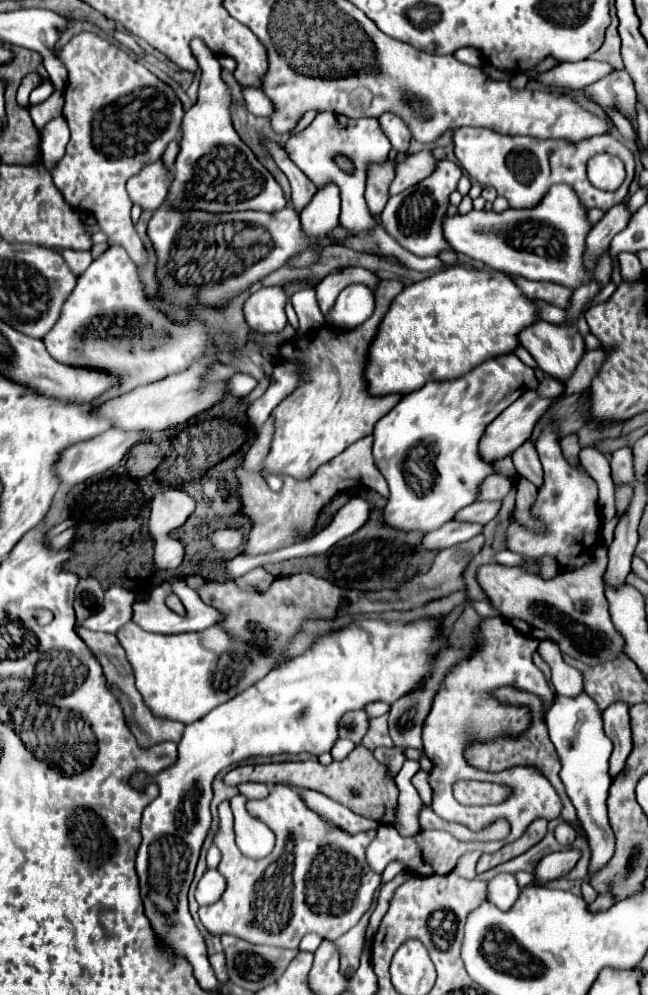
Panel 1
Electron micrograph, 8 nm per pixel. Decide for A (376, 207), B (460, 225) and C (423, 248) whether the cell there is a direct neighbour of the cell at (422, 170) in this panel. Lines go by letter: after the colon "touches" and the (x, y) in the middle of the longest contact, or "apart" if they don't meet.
A: touches (391, 180)
B: apart
C: touches (418, 182)

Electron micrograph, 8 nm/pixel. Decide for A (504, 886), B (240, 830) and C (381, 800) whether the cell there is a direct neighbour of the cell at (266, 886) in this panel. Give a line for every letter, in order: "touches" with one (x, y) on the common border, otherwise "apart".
A: apart
B: touches (257, 818)
C: touches (285, 784)

